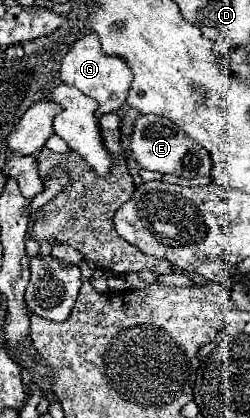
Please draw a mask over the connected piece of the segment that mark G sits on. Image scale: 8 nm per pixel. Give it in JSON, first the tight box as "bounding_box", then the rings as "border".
{"bounding_box":[60,30,130,116],"border":[[[90,30],[90,34],[82,36],[72,46],[72,50],[64,56],[62,68],[60,68],[60,80],[68,86],[76,86],[86,96],[94,98],[98,102],[96,116],[102,116],[106,112],[118,112],[122,108],[122,104],[126,102],[128,88],[130,88],[130,68],[124,58],[120,60],[118,56],[106,56],[100,48],[98,34],[94,30]]]}

